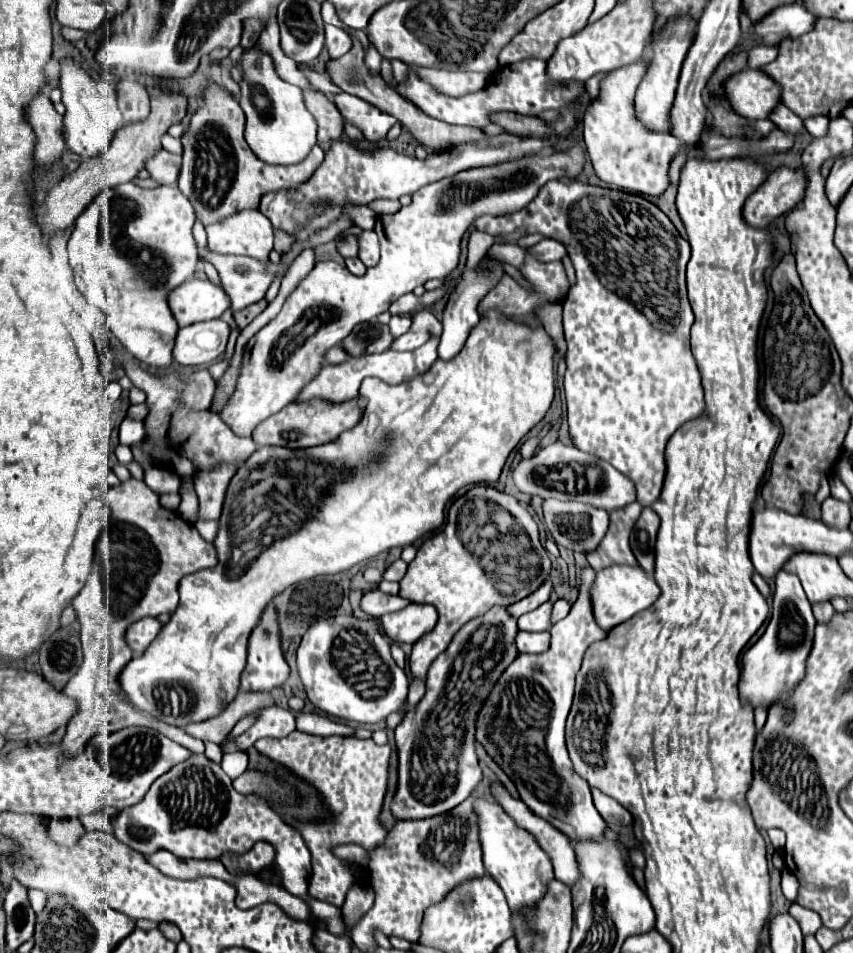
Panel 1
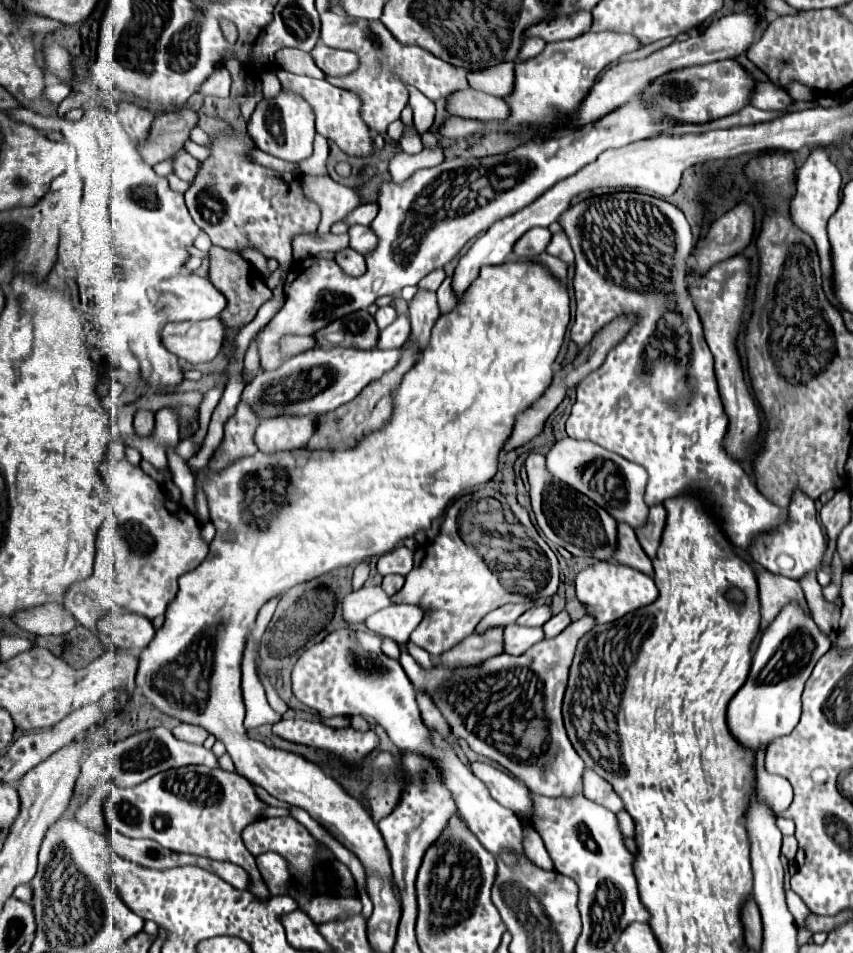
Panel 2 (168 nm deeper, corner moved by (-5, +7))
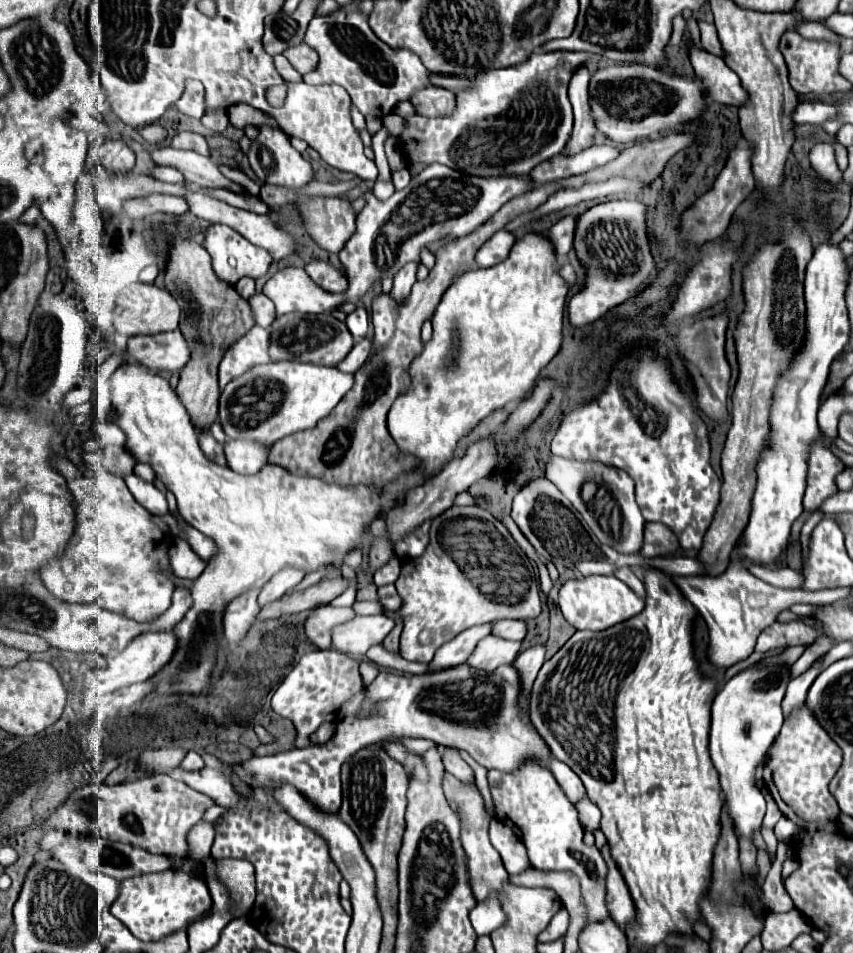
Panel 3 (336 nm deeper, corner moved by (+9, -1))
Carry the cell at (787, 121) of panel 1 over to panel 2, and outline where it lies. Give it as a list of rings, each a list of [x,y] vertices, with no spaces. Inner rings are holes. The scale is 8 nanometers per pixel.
[[[756,82],[750,100],[760,110],[786,110],[792,104],[792,98],[772,82]]]

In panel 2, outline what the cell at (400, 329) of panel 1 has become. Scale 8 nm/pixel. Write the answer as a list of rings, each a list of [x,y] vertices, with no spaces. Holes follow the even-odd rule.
[[[382,306],[382,308],[378,308],[376,314],[374,314],[374,320],[376,320],[376,324],[378,324],[380,330],[382,330],[384,326],[392,324],[394,318],[396,318],[396,312],[394,312],[392,306]]]

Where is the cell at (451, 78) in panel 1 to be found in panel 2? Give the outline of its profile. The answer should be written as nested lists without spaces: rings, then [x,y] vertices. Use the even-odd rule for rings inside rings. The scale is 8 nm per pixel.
[[[324,12],[320,14],[320,18],[322,18],[322,36],[320,36],[322,42],[330,48],[350,50],[360,60],[358,68],[350,74],[352,78],[326,78],[326,80],[334,86],[350,88],[362,98],[362,120],[368,124],[370,130],[378,134],[386,132],[388,124],[400,118],[400,112],[404,110],[408,100],[408,86],[416,86],[432,102],[444,100],[448,98],[448,94],[468,88],[466,80],[468,70],[456,68],[432,56],[428,50],[422,50],[420,46],[400,44],[380,20],[340,16],[334,12]]]

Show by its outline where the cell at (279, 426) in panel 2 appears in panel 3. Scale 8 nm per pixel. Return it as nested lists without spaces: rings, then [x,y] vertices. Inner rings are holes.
[[[228,440],[226,446],[226,460],[232,470],[238,474],[256,474],[268,462],[268,446],[262,442],[246,442],[246,440]]]

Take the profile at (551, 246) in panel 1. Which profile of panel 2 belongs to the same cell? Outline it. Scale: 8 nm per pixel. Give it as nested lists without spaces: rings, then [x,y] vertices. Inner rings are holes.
[[[534,228],[534,230],[528,230],[514,246],[512,254],[516,258],[528,258],[528,256],[538,256],[546,250],[548,242],[550,242],[550,230],[548,228]]]

